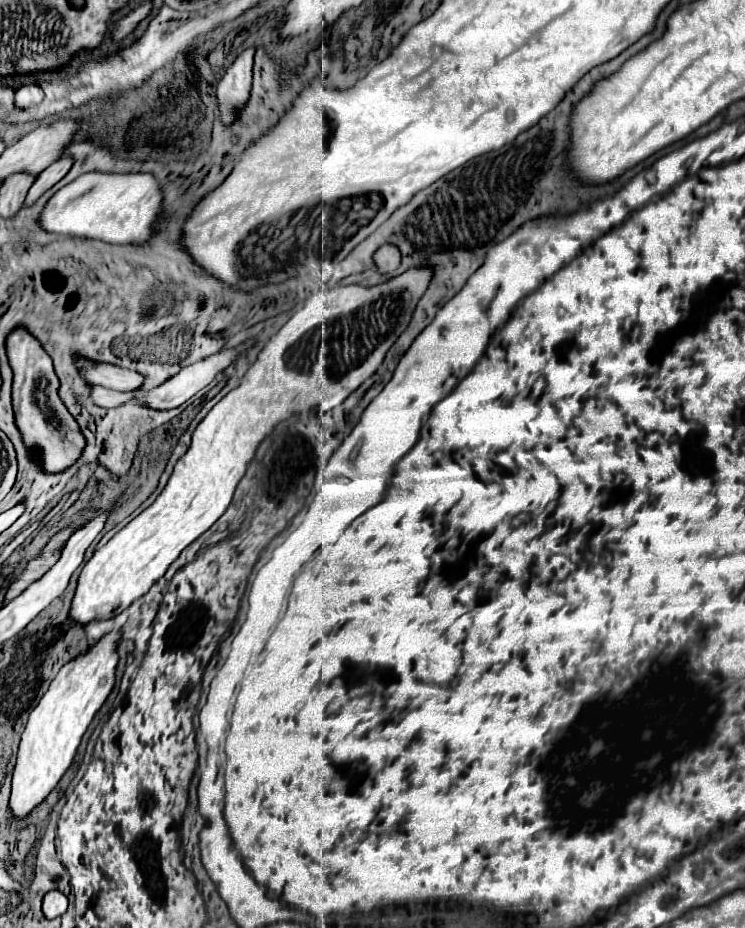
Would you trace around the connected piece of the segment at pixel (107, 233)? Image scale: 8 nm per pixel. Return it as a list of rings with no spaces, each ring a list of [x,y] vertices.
[[[86,172],[46,200],[38,216],[38,226],[46,232],[110,244],[142,244],[152,234],[152,222],[160,212],[160,200],[162,194],[152,174]]]

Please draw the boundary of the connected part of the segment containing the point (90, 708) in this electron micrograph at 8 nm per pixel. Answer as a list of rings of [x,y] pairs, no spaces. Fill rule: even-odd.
[[[112,630],[104,634],[94,646],[90,646],[86,654],[66,662],[52,680],[48,692],[42,696],[40,704],[32,710],[22,734],[18,762],[12,778],[10,810],[16,818],[24,818],[34,806],[38,806],[70,768],[86,728],[114,688],[118,640],[120,632]]]

